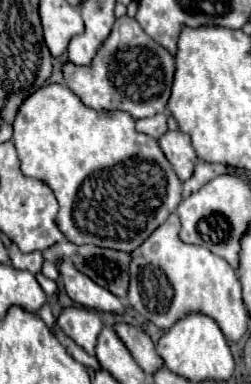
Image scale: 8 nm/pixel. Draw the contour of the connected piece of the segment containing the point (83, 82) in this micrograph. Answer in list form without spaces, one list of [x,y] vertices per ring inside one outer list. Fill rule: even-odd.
[[[120,17],[116,19],[116,25],[108,39],[96,51],[92,63],[78,67],[72,61],[64,61],[62,75],[64,83],[80,97],[86,107],[98,111],[120,109],[130,113],[134,119],[142,119],[166,109],[174,77],[174,57],[168,49],[146,35],[136,19]]]

